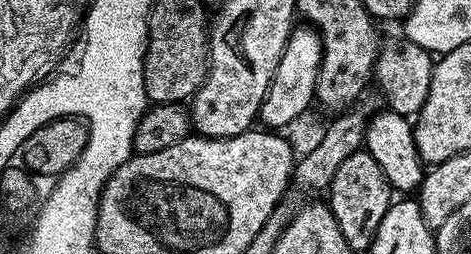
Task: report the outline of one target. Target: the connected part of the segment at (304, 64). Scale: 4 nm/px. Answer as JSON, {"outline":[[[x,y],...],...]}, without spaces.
{"outline":[[[308,24],[294,25],[293,31],[289,33],[283,56],[279,60],[279,68],[275,68],[275,76],[271,80],[268,92],[265,93],[259,115],[260,121],[269,128],[285,128],[281,126],[291,125],[312,102],[315,102],[317,77],[320,71],[320,36]]]}

